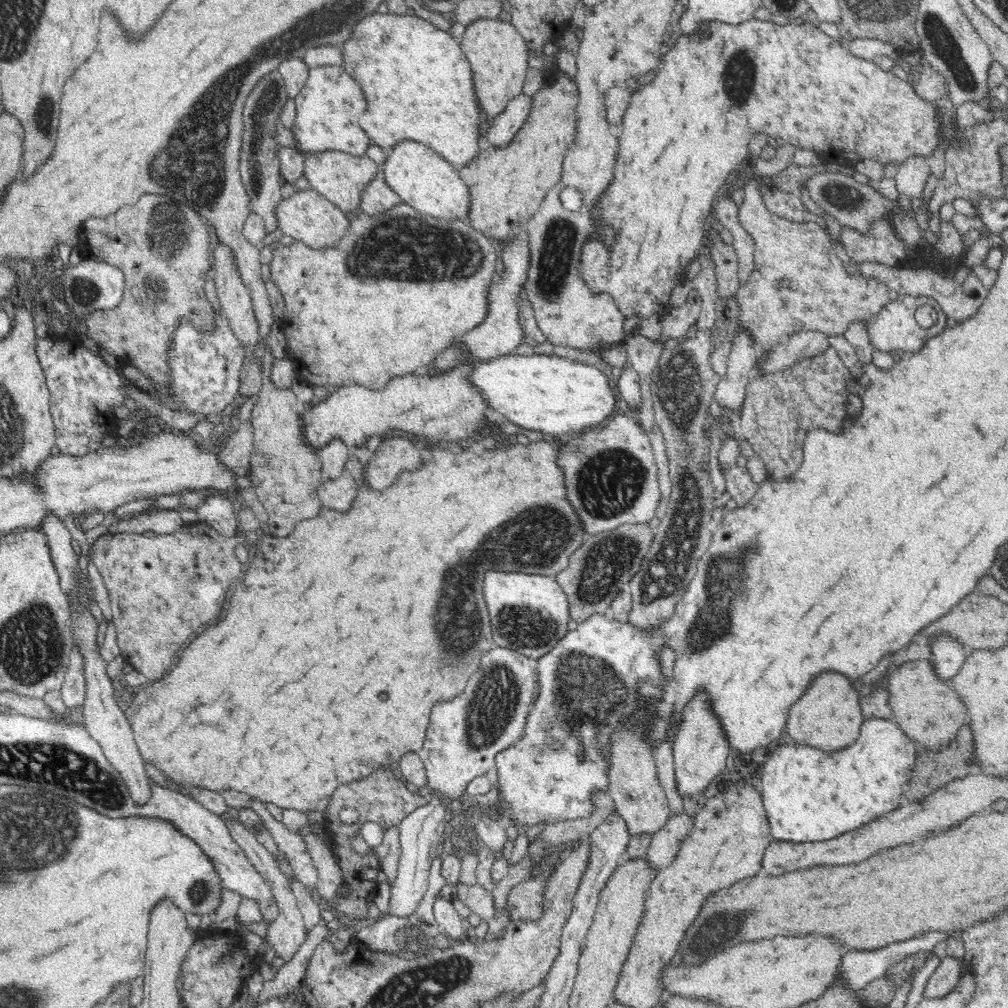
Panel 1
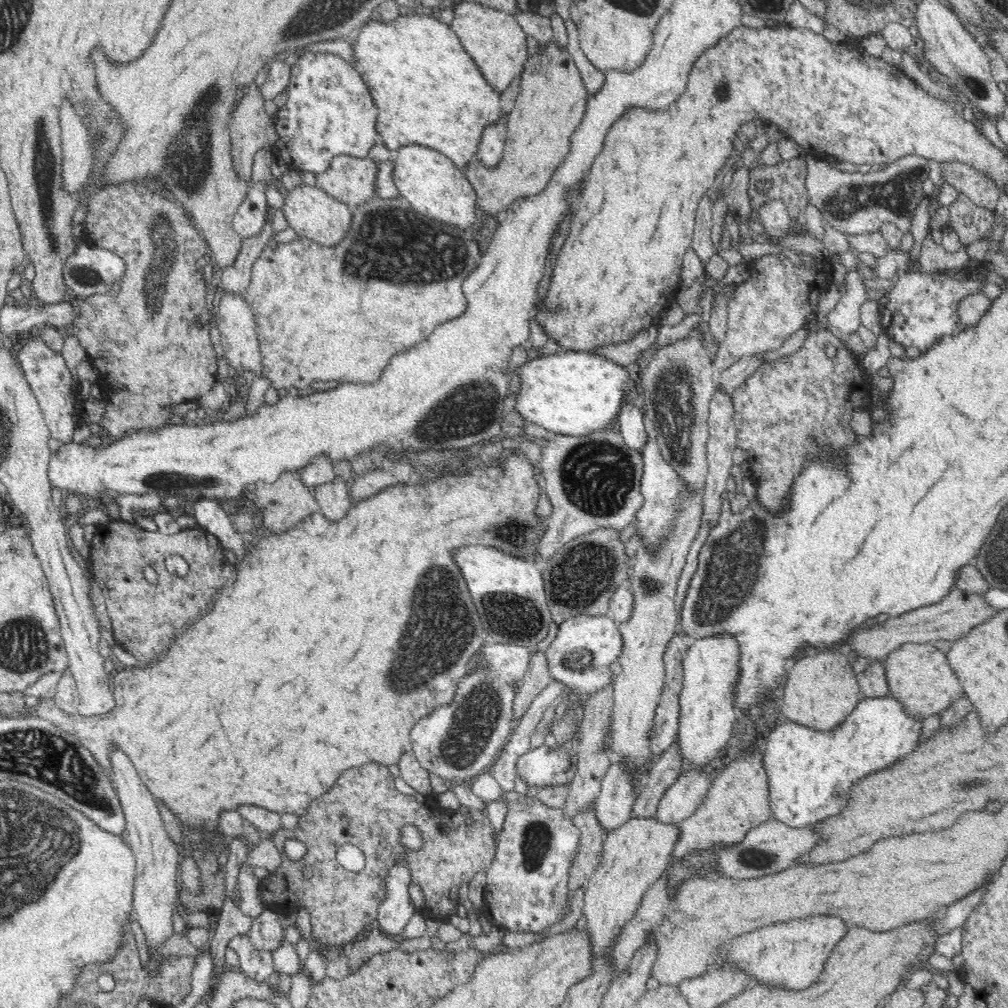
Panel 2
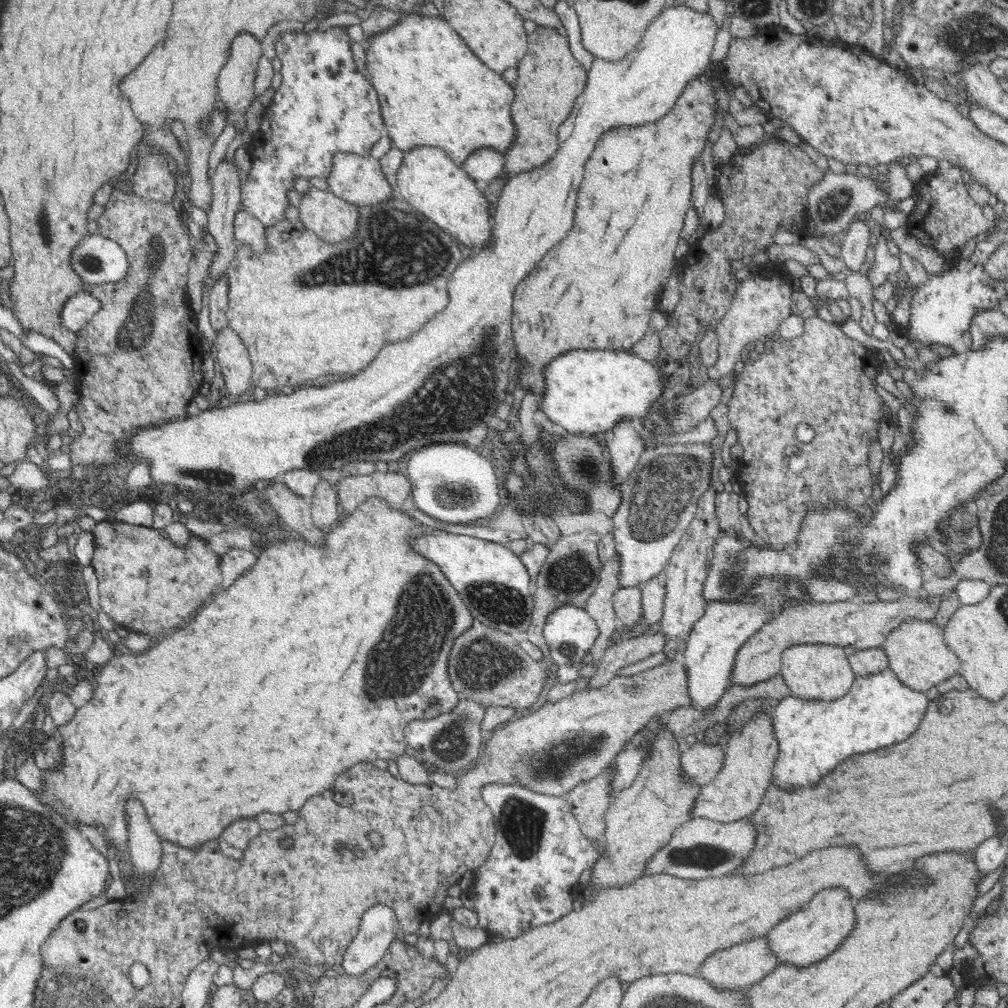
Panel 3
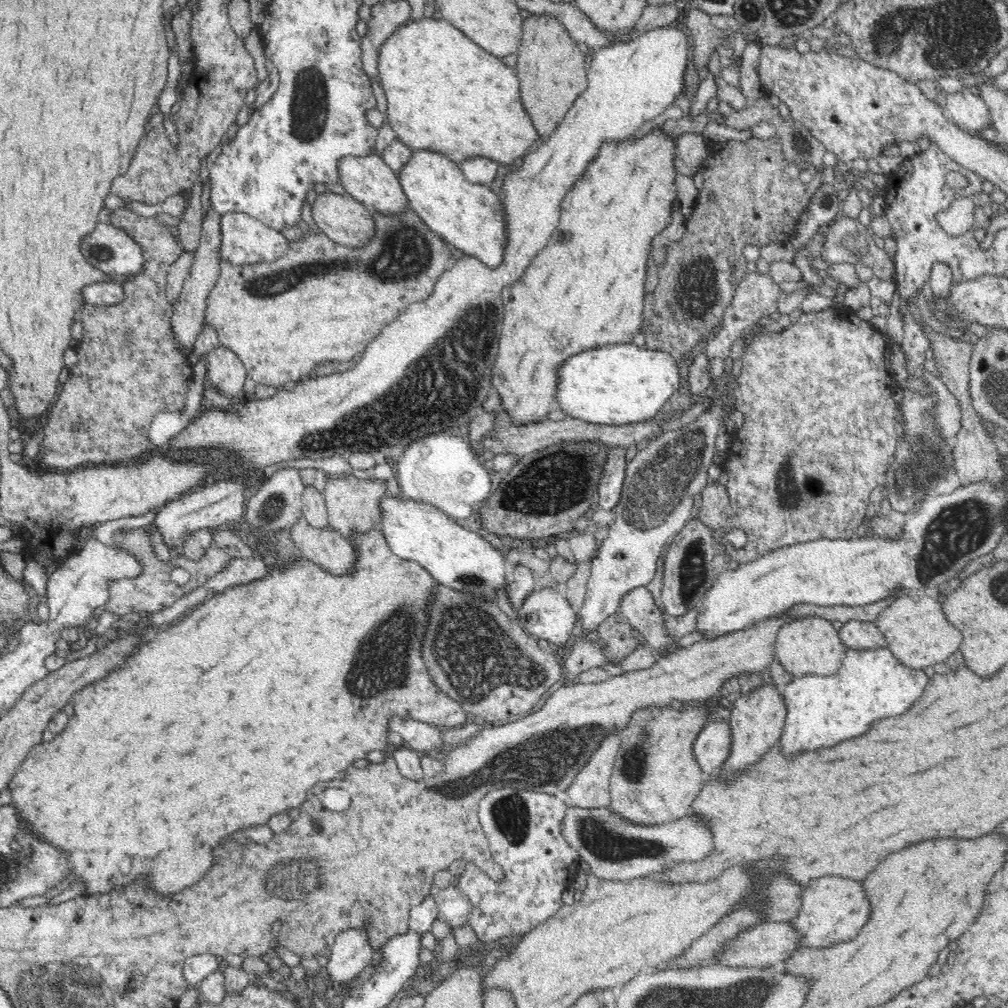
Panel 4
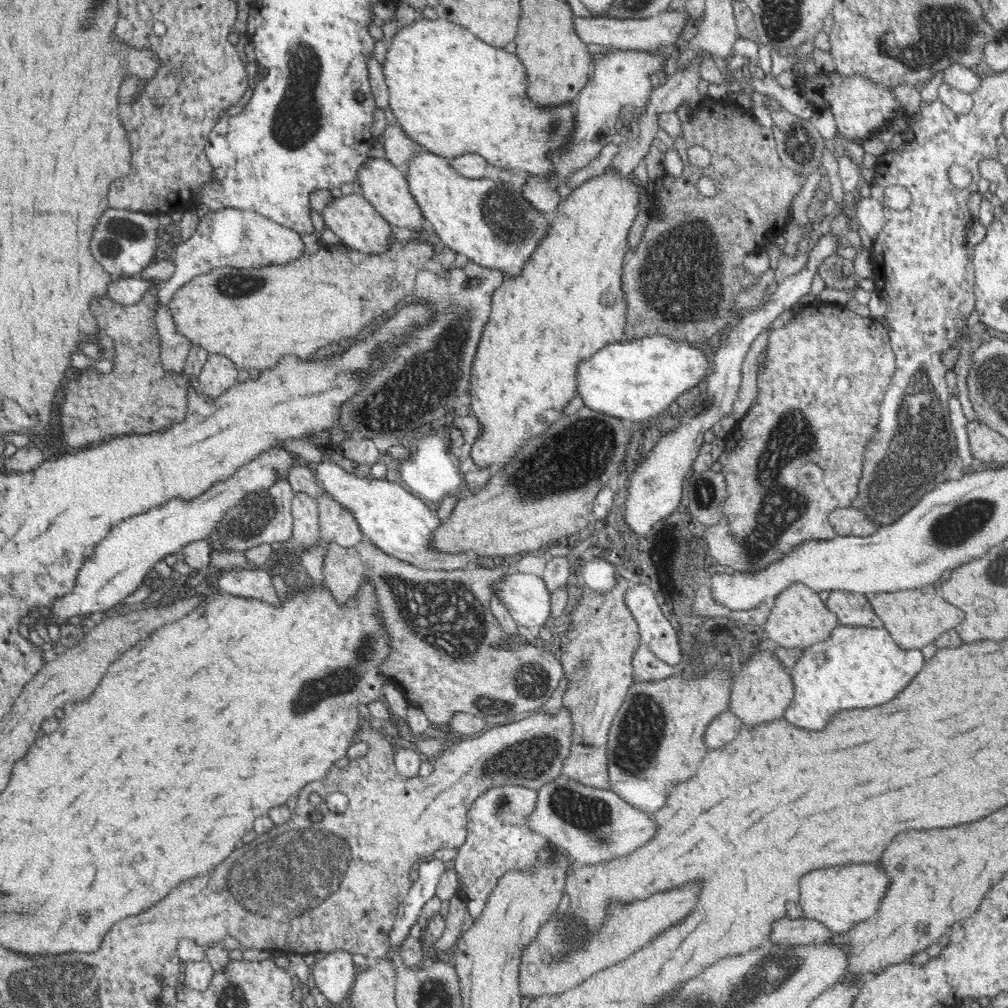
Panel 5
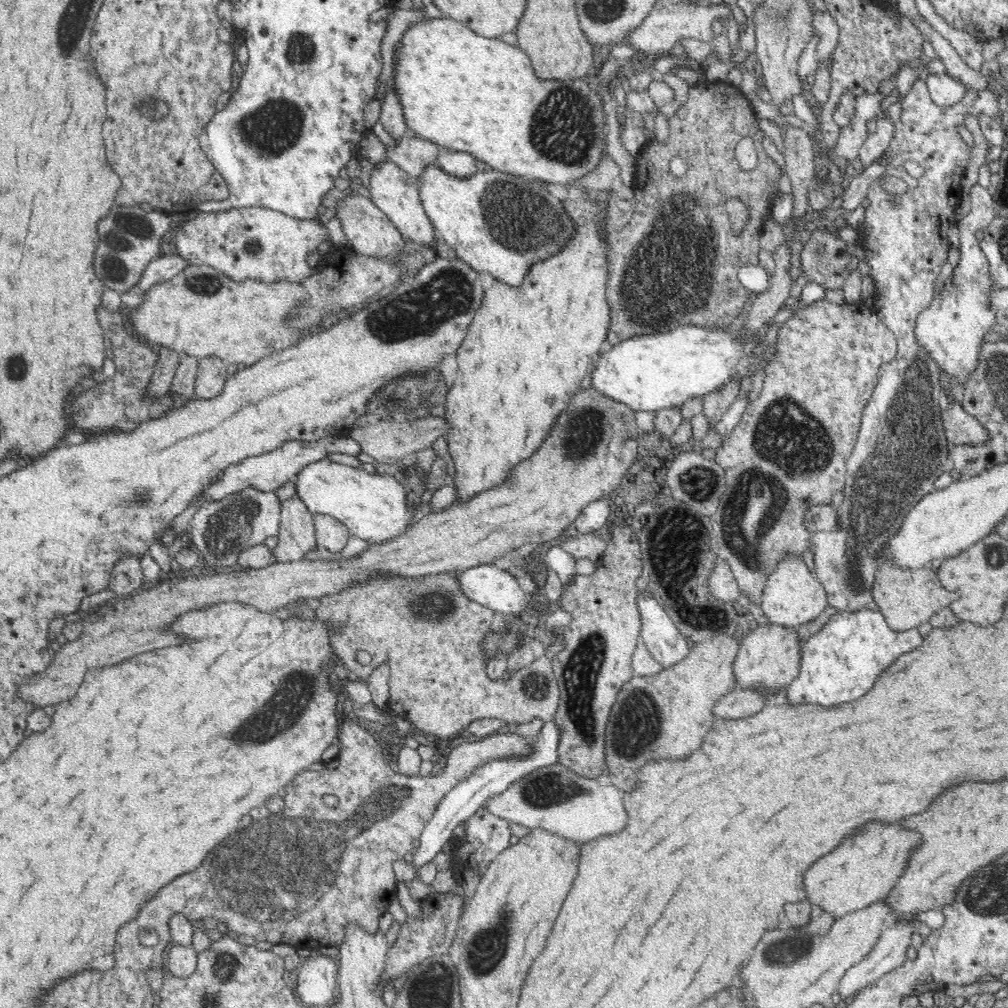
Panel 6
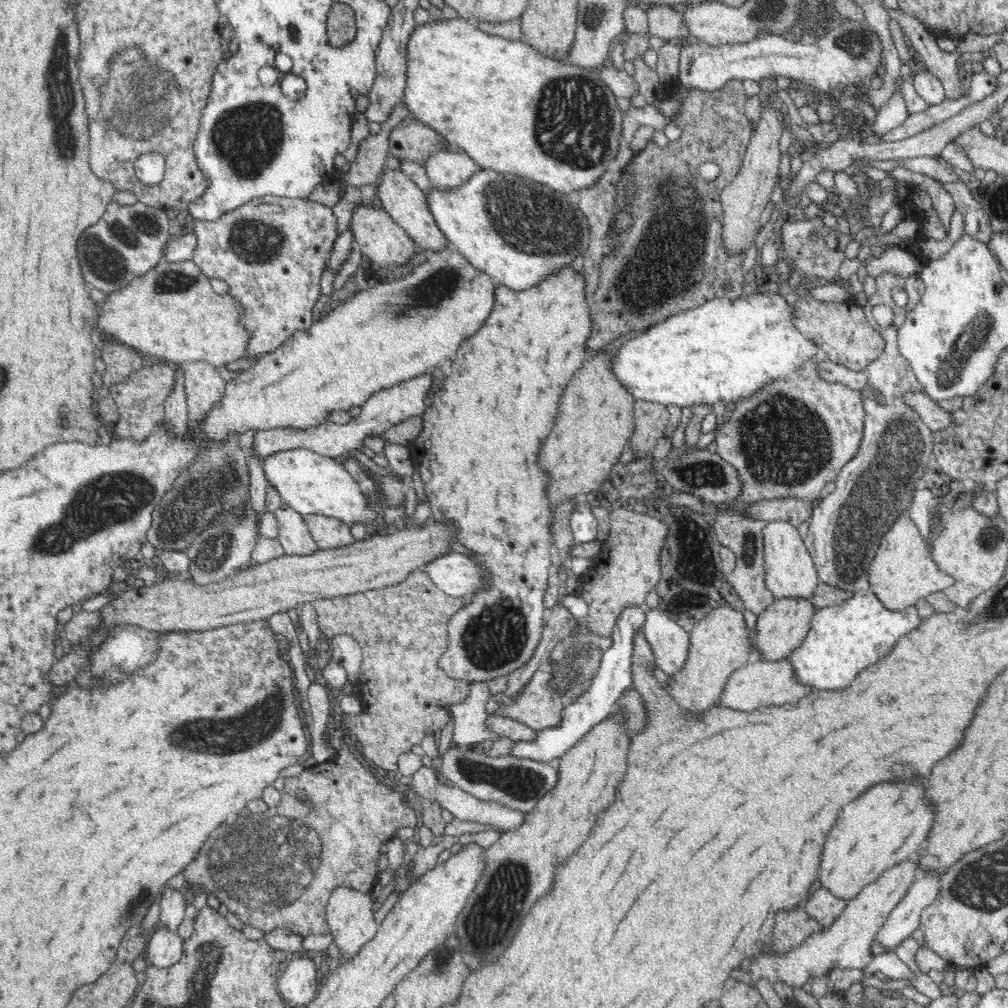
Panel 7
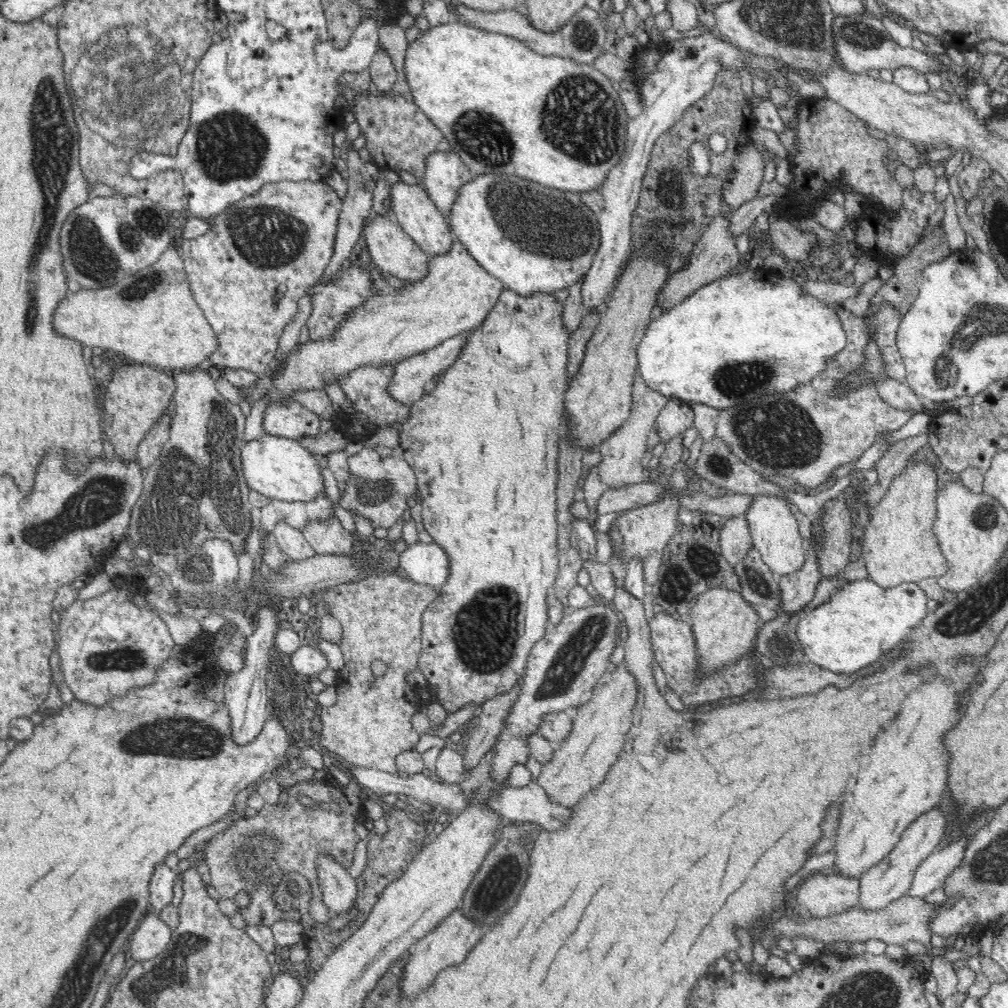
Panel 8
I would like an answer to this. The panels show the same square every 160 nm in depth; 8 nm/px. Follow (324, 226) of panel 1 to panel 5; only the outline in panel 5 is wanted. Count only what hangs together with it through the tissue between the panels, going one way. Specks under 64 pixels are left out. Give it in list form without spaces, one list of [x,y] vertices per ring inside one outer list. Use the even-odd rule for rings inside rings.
[[[358,191],[333,199],[324,206],[321,216],[324,218],[326,233],[341,240],[350,249],[360,253],[380,254],[388,248],[388,241],[393,236],[391,225]]]

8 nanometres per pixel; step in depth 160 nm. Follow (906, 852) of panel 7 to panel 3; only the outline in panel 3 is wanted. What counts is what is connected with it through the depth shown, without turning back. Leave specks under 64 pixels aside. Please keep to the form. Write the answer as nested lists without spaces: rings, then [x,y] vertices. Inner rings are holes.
[[[825,889],[788,918],[775,924],[768,932],[768,947],[778,964],[791,964],[798,968],[814,965],[827,958],[852,932],[856,924],[854,904],[844,890]]]

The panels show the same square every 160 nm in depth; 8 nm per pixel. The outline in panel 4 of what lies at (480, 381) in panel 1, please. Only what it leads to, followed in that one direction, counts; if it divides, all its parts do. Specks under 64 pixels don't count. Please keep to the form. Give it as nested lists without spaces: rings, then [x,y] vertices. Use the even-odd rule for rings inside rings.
[[[634,343],[605,345],[568,358],[557,376],[556,402],[572,418],[590,424],[630,424],[653,419],[680,388],[678,364],[662,350],[642,350]]]

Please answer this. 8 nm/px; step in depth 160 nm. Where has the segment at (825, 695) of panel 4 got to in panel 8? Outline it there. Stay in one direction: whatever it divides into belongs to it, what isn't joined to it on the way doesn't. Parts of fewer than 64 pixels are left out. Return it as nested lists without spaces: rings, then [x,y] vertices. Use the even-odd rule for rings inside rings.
[[[871,578],[840,586],[821,606],[800,615],[796,634],[806,660],[836,674],[851,674],[880,660],[926,618],[927,598],[916,582],[882,588]]]

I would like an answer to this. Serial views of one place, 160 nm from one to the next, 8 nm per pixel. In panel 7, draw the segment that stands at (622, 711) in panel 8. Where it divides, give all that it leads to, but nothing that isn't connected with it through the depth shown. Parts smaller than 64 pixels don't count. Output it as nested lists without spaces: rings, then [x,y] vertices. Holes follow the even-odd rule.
[[[618,708],[616,714],[608,714],[598,724],[594,724],[568,752],[558,758],[558,782],[550,792],[540,796],[535,810],[526,816],[526,822],[504,832],[497,843],[485,850],[484,872],[480,876],[477,888],[470,894],[460,912],[454,932],[460,940],[464,962],[471,972],[482,968],[488,962],[498,961],[512,945],[520,922],[528,916],[528,912],[544,894],[551,892],[555,884],[555,865],[575,856],[588,839],[598,816],[613,802],[617,786],[627,771],[630,746],[631,739],[625,733],[623,714]]]

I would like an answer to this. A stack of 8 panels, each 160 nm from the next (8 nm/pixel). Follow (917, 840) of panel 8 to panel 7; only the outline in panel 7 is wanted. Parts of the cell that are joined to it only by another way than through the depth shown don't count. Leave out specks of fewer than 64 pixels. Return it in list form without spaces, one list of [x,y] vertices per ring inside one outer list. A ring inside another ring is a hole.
[[[913,854],[906,861],[886,870],[877,882],[867,885],[858,897],[848,901],[840,916],[826,930],[812,933],[798,948],[792,948],[784,956],[768,952],[755,962],[751,962],[750,978],[755,982],[760,978],[766,978],[771,983],[784,982],[790,988],[808,990],[814,976],[828,976],[834,968],[864,969],[872,961],[870,947],[876,933],[918,878],[920,855]]]

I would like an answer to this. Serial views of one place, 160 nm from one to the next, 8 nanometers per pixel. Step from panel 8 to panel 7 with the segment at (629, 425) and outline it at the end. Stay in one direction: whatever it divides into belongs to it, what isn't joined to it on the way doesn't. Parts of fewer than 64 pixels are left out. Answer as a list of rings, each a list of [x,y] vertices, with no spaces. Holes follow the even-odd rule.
[[[636,399],[633,415],[634,434],[628,440],[628,448],[631,446],[635,452],[634,459],[640,460],[646,457],[663,437],[669,414],[667,408],[660,403]]]

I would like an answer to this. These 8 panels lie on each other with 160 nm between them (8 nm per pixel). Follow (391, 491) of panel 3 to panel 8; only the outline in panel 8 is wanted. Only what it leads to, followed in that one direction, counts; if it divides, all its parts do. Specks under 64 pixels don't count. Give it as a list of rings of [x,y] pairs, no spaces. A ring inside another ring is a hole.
[[[337,517],[310,521],[301,531],[315,553],[349,555],[352,552],[354,536],[344,529]]]

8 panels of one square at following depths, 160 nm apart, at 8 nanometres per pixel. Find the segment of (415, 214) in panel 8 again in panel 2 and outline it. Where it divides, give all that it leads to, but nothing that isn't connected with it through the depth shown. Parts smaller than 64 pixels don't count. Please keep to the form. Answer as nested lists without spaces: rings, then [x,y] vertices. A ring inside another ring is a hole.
[[[338,155],[332,158],[330,166],[321,173],[316,173],[316,186],[324,189],[330,196],[351,207],[369,201],[375,194],[375,180],[379,165],[370,157],[356,158]]]

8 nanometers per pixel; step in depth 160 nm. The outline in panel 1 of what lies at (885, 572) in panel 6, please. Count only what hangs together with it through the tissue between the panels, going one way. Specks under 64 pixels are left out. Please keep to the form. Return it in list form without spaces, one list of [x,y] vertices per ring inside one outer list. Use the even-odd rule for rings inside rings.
[[[929,660],[909,661],[888,672],[884,679],[889,692],[888,704],[893,720],[908,734],[910,740],[932,750],[954,742],[956,732],[968,722],[964,702],[956,696],[951,683],[942,682]]]

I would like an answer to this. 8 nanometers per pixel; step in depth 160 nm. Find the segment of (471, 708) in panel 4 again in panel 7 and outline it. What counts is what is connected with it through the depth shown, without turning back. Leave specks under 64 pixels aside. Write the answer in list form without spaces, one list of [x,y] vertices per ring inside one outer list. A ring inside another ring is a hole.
[[[424,570],[413,571],[406,580],[378,590],[366,590],[356,594],[319,599],[313,603],[317,613],[317,624],[323,641],[332,640],[338,634],[353,636],[362,649],[360,664],[360,685],[356,687],[363,713],[341,714],[342,726],[354,734],[358,746],[362,746],[365,760],[372,762],[380,774],[397,773],[397,762],[401,754],[410,751],[414,744],[420,744],[427,733],[437,735],[441,728],[453,721],[450,706],[464,702],[470,695],[470,682],[448,677],[438,665],[438,658],[448,652],[448,620],[466,604],[462,597],[451,597],[428,577]],[[540,668],[508,705],[499,705],[496,715],[508,716],[535,731],[558,726],[566,705],[564,698],[548,685],[550,670]]]

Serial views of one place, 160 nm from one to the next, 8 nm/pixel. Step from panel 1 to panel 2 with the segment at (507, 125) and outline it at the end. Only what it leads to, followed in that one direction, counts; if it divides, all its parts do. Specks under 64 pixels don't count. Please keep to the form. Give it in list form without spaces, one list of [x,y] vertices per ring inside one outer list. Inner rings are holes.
[[[508,114],[501,116],[500,122],[486,126],[480,139],[475,158],[486,167],[496,166],[503,157],[508,125]]]

